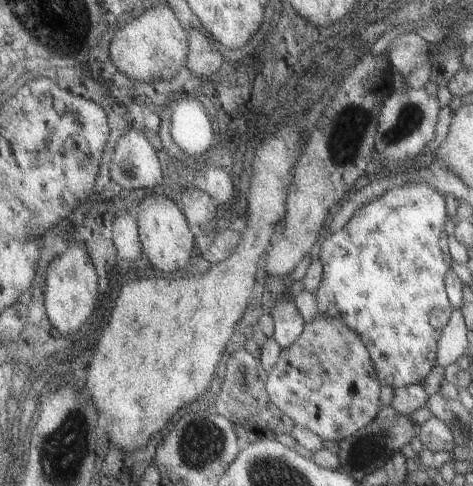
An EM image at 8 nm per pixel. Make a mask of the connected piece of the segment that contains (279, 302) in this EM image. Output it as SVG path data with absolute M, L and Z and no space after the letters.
M283 295L275 298L273 308L268 313L273 318L273 332L271 336L275 344L283 350L291 346L297 336L303 330L303 319L299 316L297 308L289 295Z

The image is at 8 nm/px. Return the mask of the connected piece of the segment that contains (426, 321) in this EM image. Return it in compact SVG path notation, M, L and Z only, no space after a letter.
M407 180L405 184L393 186L385 194L381 194L377 198L371 198L371 202L363 204L361 208L357 208L357 212L353 212L353 216L349 217L343 228L336 230L334 233L324 234L319 240L318 259L322 271L319 284L314 290L318 313L327 314L327 316L333 316L333 318L341 318L341 322L344 322L349 330L353 330L359 336L359 340L363 342L363 346L367 350L367 356L371 360L373 372L375 372L380 386L388 385L390 388L399 388L400 386L420 384L436 364L437 338L439 338L441 329L448 321L452 309L447 300L443 284L443 275L450 268L452 262L447 251L448 235L443 230L443 223L448 218L443 199L444 196L441 196L431 184L427 184L423 180Z

